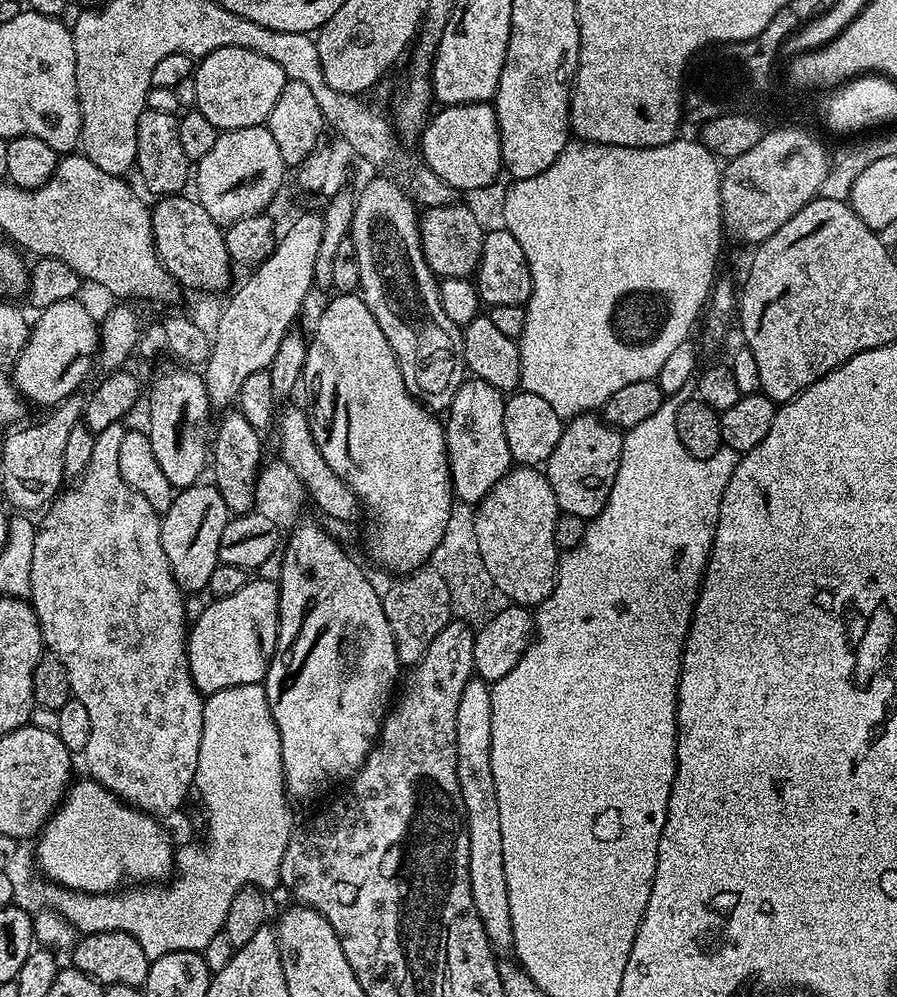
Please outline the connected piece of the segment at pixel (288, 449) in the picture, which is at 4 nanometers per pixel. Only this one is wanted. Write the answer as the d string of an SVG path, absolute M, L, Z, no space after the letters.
M288 402L279 409L278 412L278 428L280 424L280 452L279 459L284 460L285 464L290 466L301 480L307 497L317 504L326 515L332 520L352 520L356 516L356 511L361 511L362 505L356 499L354 490L350 486L346 486L346 482L342 482L334 474L334 470L330 470L330 466L326 462L326 458L322 458L322 450L318 450L318 446L314 442L314 434L312 433L312 422L307 411L304 412L294 402Z

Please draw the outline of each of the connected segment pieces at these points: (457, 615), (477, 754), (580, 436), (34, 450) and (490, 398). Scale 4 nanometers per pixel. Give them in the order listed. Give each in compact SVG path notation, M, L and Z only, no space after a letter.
M452 515L442 542L428 559L427 567L442 577L450 602L450 614L454 620L461 620L469 626L483 626L490 622L490 618L498 618L498 614L502 614L502 610L509 607L510 602L506 594L502 594L502 590L494 586L494 578L490 578L489 572L486 571L469 517Z
M473 676L462 690L455 727L457 779L467 818L467 836L470 838L470 894L493 952L497 957L508 958L514 952L514 924L510 922L510 902L502 855L502 824L499 821L497 791L494 790L490 765L492 718L491 687L487 681Z
M596 414L573 416L565 423L562 438L558 438L558 446L554 446L546 465L550 490L554 490L561 513L569 512L587 522L601 512L618 474L623 441L623 435Z
M73 394L64 401L63 404L55 405L52 412L45 418L44 424L32 424L29 428L25 426L17 427L4 440L4 496L16 507L16 510L26 510L22 508L40 508L51 505L61 491L65 483L64 463L62 457L66 451L66 438L70 435L70 430L81 423L84 415L85 401L79 400L79 395Z
M468 378L465 379L463 386L461 386L461 388L459 388L459 390L457 390L457 392L454 394L454 402L446 410L446 416L448 416L448 420L446 419L446 423L444 424L444 437L448 443L448 469L452 475L452 491L454 493L455 499L459 501L459 503L461 500L462 503L469 504L469 506L475 506L479 504L480 501L486 498L486 494L489 492L489 490L494 487L495 484L498 483L512 467L514 467L514 461L512 459L512 455L510 454L510 446L506 446L504 401L505 397L494 386L490 386L486 382L482 382L481 380L475 378Z

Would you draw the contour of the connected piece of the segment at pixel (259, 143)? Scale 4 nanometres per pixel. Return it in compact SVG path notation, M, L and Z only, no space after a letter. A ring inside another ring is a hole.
M250 126L229 132L221 131L214 147L194 168L195 199L214 218L214 222L227 226L242 218L259 216L280 192L284 184L286 165L278 154L278 142L266 126Z

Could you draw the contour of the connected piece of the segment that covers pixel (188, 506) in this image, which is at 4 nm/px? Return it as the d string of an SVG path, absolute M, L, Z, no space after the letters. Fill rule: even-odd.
M197 482L189 488L181 488L172 497L170 510L160 517L160 537L162 550L166 550L166 558L172 567L178 586L185 593L203 593L210 582L210 574L214 574L220 563L218 542L222 542L222 530L226 530L230 513L222 494L215 483Z

